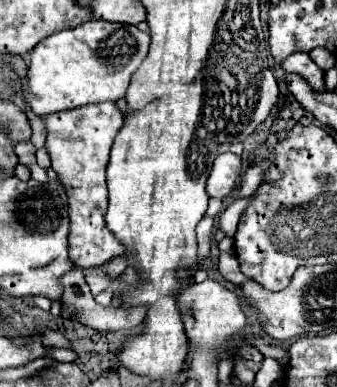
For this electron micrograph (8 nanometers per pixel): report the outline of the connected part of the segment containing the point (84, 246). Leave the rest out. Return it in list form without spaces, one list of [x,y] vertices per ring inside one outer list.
[[[103,102],[47,114],[41,116],[41,120],[47,130],[45,148],[51,156],[53,170],[59,174],[69,196],[69,258],[77,266],[89,268],[123,254],[123,246],[115,242],[115,236],[105,228],[103,222],[103,214],[107,210],[105,168],[115,136],[125,122],[121,112],[113,102]]]

